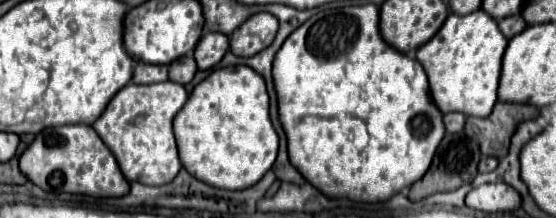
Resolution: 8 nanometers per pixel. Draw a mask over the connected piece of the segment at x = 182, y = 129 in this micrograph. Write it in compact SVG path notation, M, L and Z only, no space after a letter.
M247 65L215 69L203 79L175 115L173 133L183 167L199 181L229 191L253 187L275 163L279 147L269 117L267 85Z

